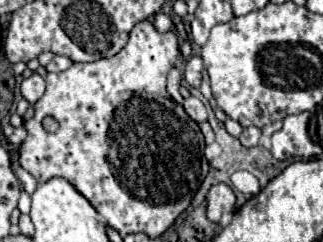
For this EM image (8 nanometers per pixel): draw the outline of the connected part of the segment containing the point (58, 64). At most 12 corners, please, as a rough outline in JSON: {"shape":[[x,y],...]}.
{"shape":[[55,56],[47,72],[67,70],[73,62],[67,56]]}

